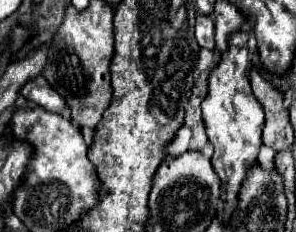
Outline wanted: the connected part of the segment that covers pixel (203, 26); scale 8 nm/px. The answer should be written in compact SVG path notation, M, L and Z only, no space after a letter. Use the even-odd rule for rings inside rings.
M208 16L196 18L196 40L202 48L214 50L214 24Z

